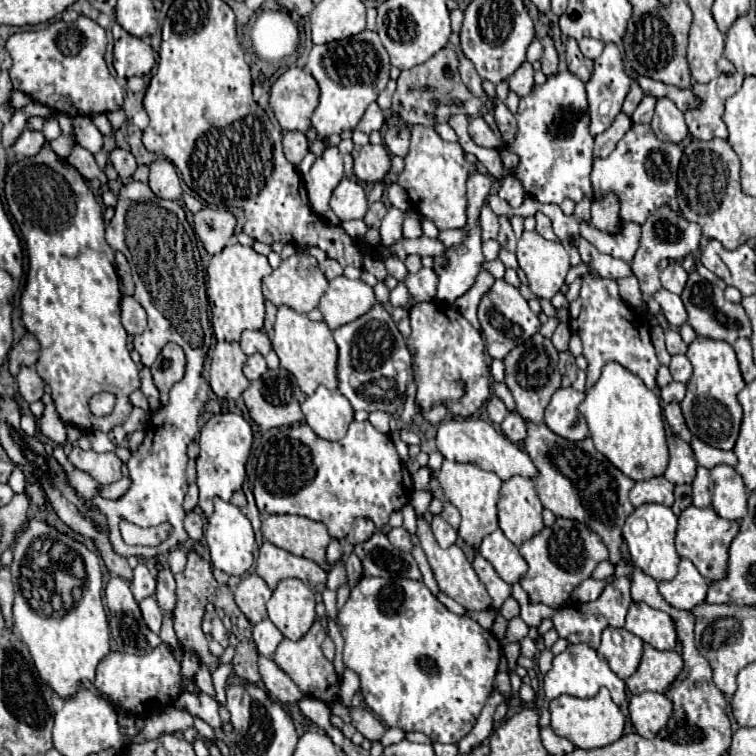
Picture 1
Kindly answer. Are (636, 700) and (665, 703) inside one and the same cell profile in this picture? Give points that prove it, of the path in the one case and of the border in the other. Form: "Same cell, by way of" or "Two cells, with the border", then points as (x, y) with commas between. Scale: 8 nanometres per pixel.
Same cell, by way of (651, 703)

